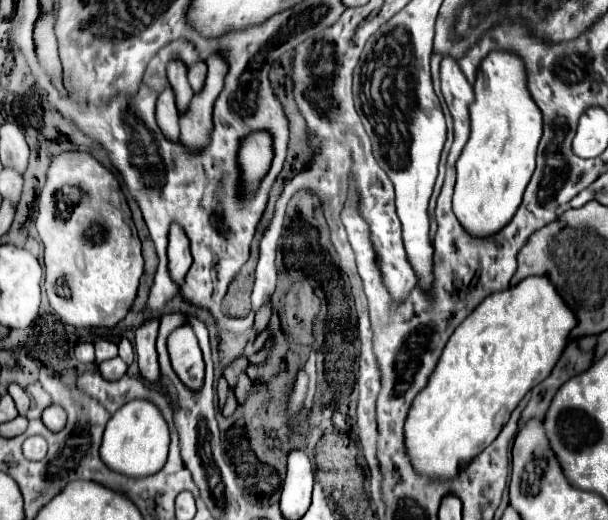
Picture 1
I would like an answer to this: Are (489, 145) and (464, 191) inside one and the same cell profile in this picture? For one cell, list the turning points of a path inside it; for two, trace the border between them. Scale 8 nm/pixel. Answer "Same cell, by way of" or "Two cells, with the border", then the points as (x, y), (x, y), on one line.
Same cell, by way of (478, 184)

